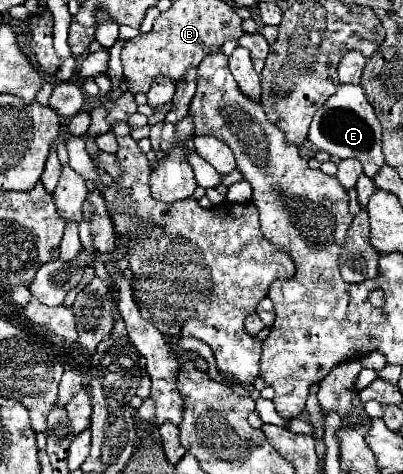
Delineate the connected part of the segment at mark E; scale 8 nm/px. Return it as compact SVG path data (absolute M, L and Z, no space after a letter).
M341 84L339 90L315 112L307 138L319 150L325 150L333 156L339 156L343 160L347 158L359 160L363 166L363 174L369 178L373 178L385 166L385 156L383 156L383 146L381 146L383 144L381 124L375 114L375 108L365 98L361 86Z

